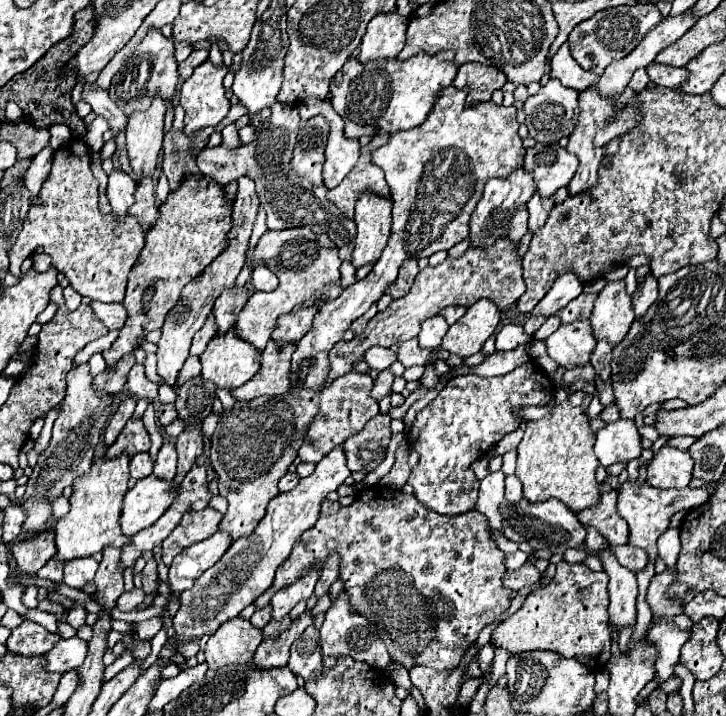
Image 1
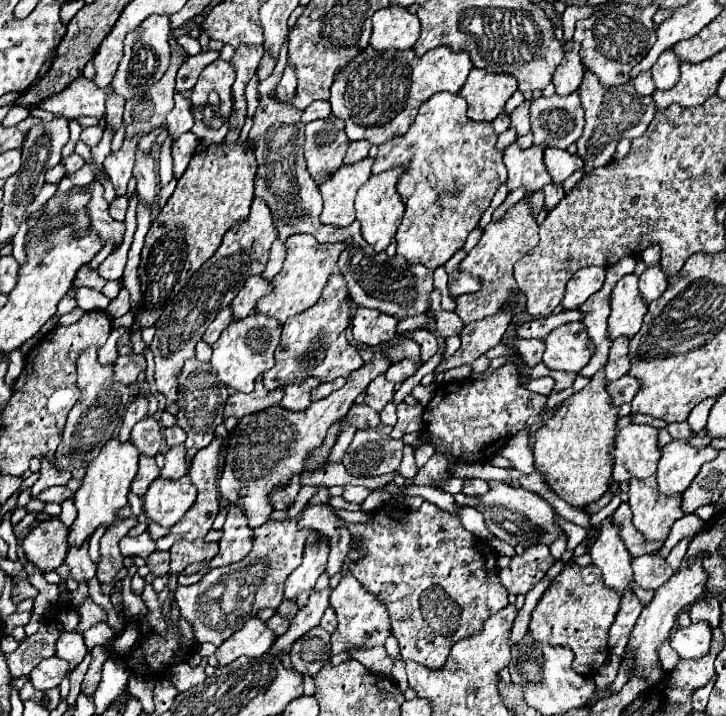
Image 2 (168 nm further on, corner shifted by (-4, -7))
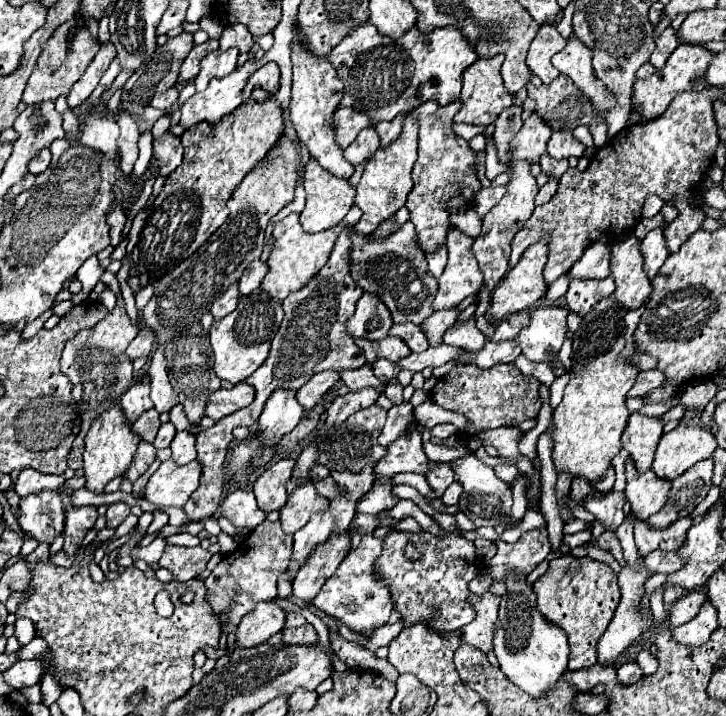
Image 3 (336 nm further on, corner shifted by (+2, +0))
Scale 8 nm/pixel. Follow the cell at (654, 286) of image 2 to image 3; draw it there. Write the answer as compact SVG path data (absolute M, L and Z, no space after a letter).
M663 228L651 230L645 240L641 240L641 254L643 254L643 270L647 272L649 278L653 278L659 268L663 266L665 258L669 256L667 248L665 248L665 238L663 238Z

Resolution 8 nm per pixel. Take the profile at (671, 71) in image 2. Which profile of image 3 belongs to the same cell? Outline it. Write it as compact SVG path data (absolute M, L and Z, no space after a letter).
M669 26L661 36L659 36L659 40L655 42L655 50L653 50L653 54L651 54L651 64L655 66L655 70L661 70L663 66L665 66L665 62L667 62L667 58L673 54L673 50L679 46L679 42L677 42L677 38L675 38L675 30Z

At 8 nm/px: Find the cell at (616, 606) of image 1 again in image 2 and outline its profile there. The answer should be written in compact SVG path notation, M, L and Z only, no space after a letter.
M611 517L603 519L599 539L589 551L593 563L603 571L603 581L607 587L625 591L633 579L631 575L631 555L619 535L619 525Z

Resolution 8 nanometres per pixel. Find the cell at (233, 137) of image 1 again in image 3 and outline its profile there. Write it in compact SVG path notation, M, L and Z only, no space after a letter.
M241 24L227 26L223 30L223 36L219 38L219 50L223 50L223 52L229 48L237 48L241 54L245 54L253 48L253 44L255 44L255 40L253 40L251 32Z

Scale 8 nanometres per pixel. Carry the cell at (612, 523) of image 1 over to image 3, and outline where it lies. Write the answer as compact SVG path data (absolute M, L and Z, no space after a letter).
M691 518L675 520L667 528L655 528L651 524L645 524L641 520L633 522L635 526L635 544L639 548L641 556L647 556L653 550L673 550L681 540L685 540L685 532L691 526Z

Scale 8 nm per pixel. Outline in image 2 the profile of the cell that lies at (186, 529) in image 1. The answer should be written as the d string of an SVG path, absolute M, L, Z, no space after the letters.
M203 539L197 541L177 541L171 547L171 573L183 573L187 565L201 563L207 559L213 559L219 551L217 543L205 543Z

